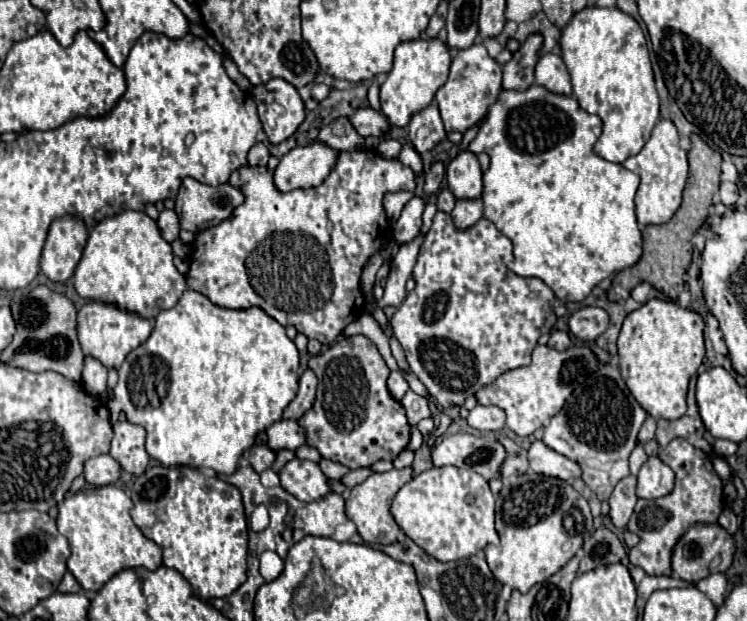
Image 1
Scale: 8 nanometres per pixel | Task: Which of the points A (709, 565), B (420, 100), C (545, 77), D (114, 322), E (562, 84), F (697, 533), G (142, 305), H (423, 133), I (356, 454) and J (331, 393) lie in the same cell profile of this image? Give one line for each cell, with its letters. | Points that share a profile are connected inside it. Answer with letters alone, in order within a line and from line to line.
A F
B
C E
D
G
H
I J

